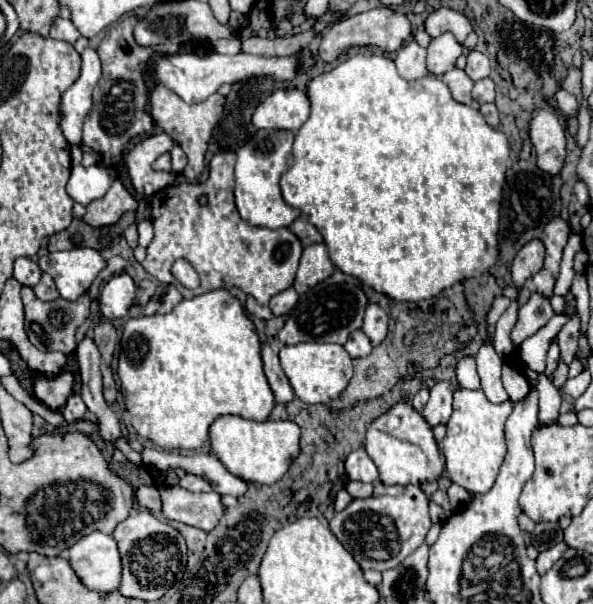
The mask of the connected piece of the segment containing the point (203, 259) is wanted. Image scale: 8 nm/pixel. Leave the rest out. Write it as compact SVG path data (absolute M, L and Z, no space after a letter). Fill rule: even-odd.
M219 152L211 160L207 182L169 186L151 198L151 222L155 234L141 266L159 282L173 284L185 298L217 288L241 288L261 306L267 306L275 294L291 288L303 246L289 228L269 230L241 220L233 193L234 167L235 152ZM201 194L207 194L207 206L199 204ZM179 258L185 258L197 270L201 278L197 290L187 290L173 278L171 266Z

